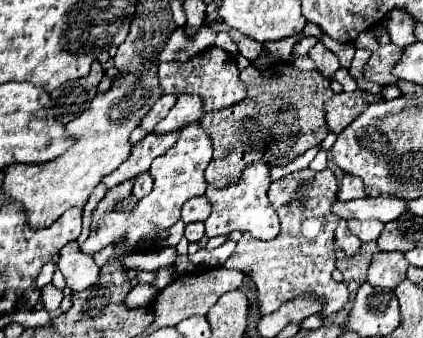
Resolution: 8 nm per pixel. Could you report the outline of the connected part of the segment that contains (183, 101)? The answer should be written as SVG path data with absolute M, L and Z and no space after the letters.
M180 95L176 107L172 107L172 111L156 125L154 133L162 135L162 133L178 131L184 125L198 121L202 115L204 115L204 103L200 95Z

